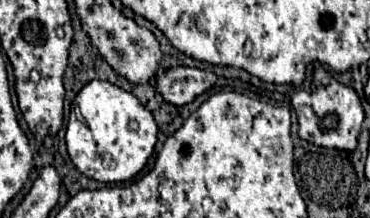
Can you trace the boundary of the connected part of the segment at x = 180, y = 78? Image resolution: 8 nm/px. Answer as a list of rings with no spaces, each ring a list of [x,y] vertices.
[[[169,67],[163,75],[155,77],[155,89],[157,89],[157,93],[161,93],[161,97],[167,103],[171,103],[171,105],[187,105],[197,95],[201,95],[209,87],[213,87],[215,83],[217,83],[217,75],[215,73],[203,71],[203,69],[195,69],[195,67]]]

